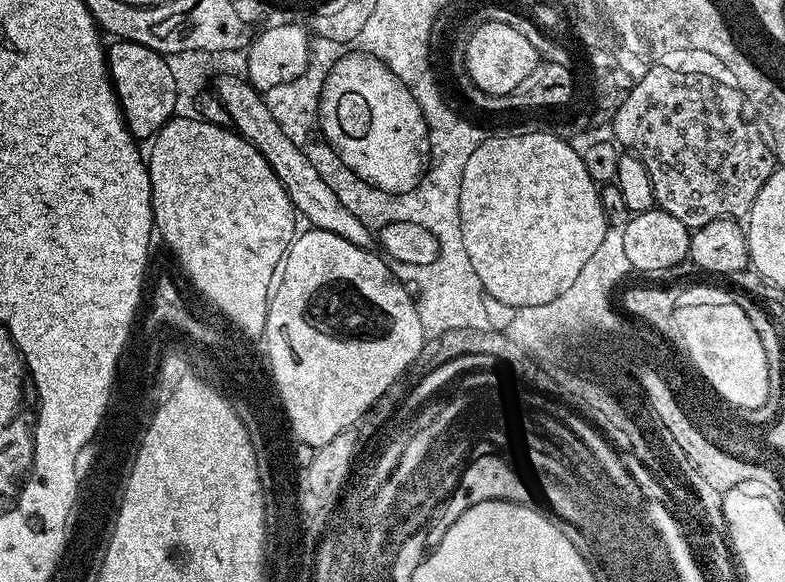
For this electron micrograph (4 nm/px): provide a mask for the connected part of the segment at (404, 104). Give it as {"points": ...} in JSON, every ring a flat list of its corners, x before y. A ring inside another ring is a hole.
{"points":[[358,52,343,62,338,62,331,70,324,83,324,89,320,95,320,123,319,131,322,133,323,139,332,145,332,149,339,153,343,153,348,160,351,168,356,168,359,176,368,176,376,184,388,187,390,190,403,190,404,187,414,183,415,176,424,176,426,169,430,164,428,155,428,127,424,121,422,110,418,106,418,102,414,102,414,94,410,94,406,86,396,84,396,80,391,80,394,74,383,65,383,62,376,56,370,55,369,52]]}

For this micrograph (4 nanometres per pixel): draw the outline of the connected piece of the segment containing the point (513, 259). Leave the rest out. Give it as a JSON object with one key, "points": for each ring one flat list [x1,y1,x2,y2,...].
{"points":[[520,132,517,136,492,136,489,135,470,154,466,161,466,170,462,170,462,190,460,191,460,210,462,226,462,242,466,244,466,251,470,254,471,265,480,277,485,292,508,307,518,309,526,306,540,306,543,303,554,302,564,291,569,290,571,283,582,271,594,250,598,249,606,236,609,227,602,214,600,201,600,188,587,173,583,165,583,158,574,152,564,136,555,136,552,132]]}

